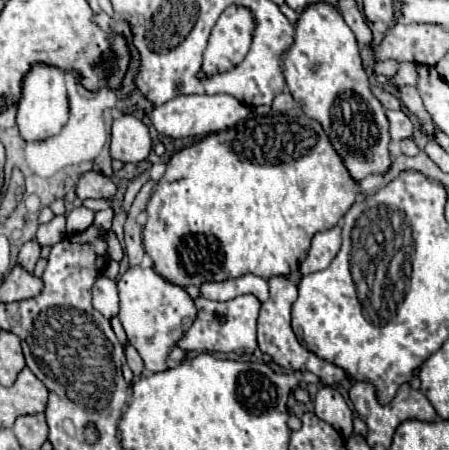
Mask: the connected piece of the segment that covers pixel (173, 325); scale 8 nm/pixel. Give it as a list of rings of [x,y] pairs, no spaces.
[[[130,266],[120,278],[118,278],[118,294],[120,294],[120,322],[126,330],[128,342],[140,352],[146,370],[150,372],[162,372],[166,366],[166,358],[168,352],[172,350],[172,346],[176,344],[176,340],[192,326],[194,318],[196,318],[196,306],[192,302],[192,298],[180,288],[174,286],[172,282],[166,282],[154,268],[140,268],[140,266]]]

